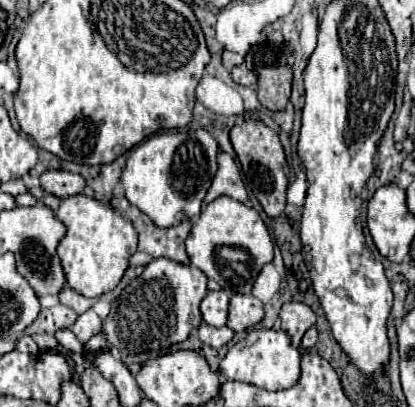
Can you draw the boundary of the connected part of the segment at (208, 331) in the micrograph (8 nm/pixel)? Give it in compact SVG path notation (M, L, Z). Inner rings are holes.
M201 324L199 326L199 338L205 342L205 344L209 344L211 348L221 348L223 344L227 344L231 338L233 338L233 330L231 328L227 328L227 326L221 326L221 328L213 328L213 326L209 326L209 324Z

